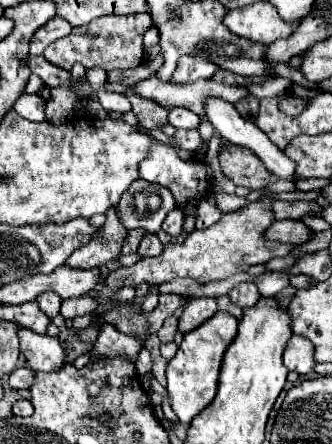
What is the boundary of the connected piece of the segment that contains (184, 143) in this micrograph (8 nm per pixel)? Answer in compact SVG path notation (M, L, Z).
M178 130L174 136L174 142L182 150L194 152L200 146L200 134L198 134L198 130Z

